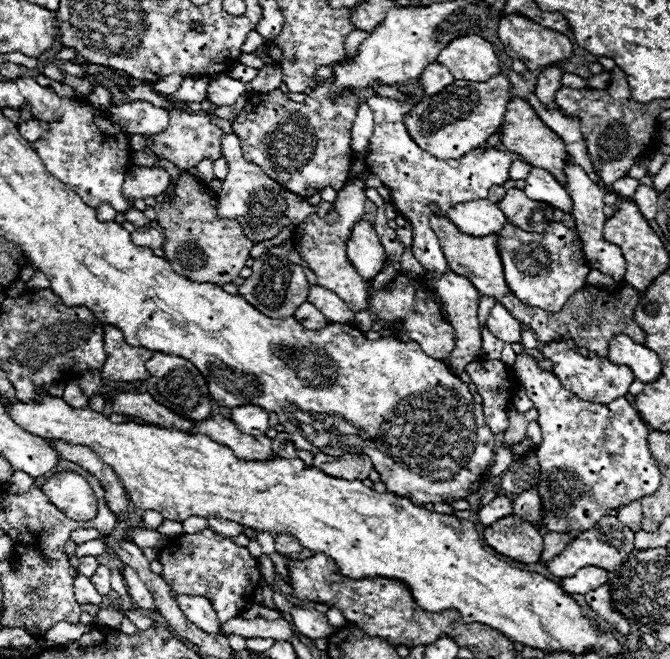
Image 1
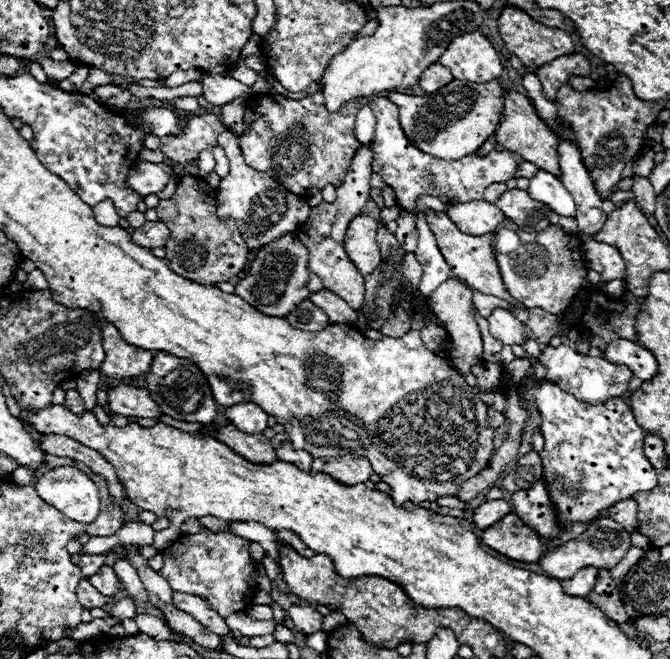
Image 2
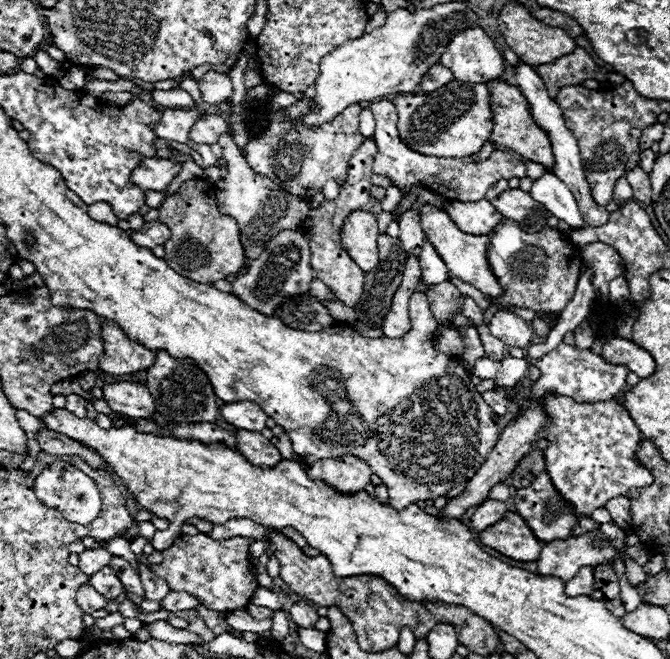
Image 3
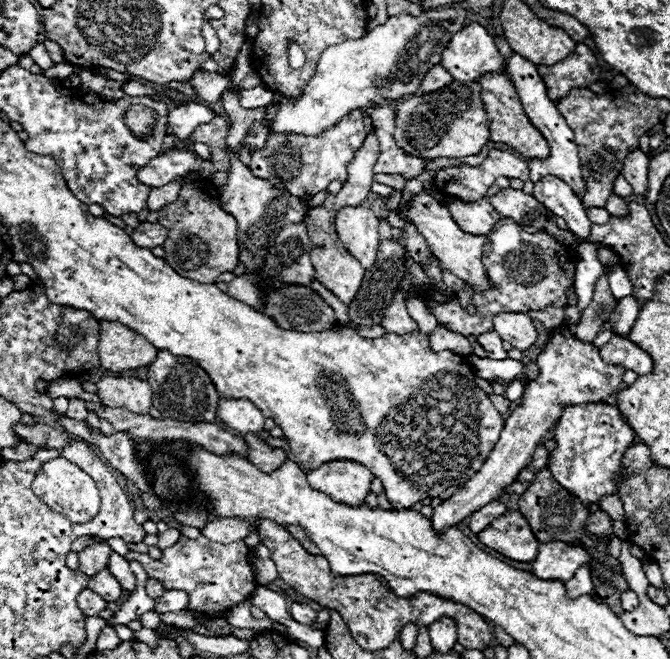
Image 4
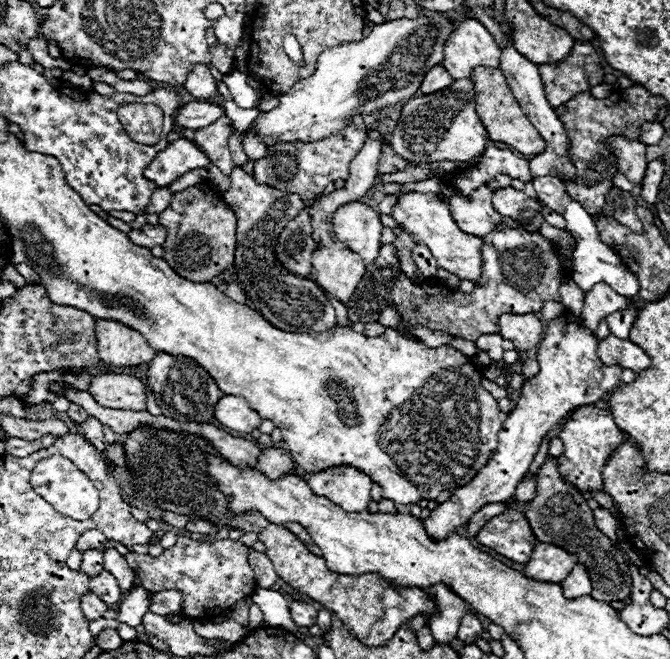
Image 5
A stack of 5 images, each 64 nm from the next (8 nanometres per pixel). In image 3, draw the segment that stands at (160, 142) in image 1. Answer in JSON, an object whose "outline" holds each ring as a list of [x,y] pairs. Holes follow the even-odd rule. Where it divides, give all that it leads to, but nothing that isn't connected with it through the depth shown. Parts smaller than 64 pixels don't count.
{"outline":[[[206,114],[192,126],[188,138],[196,144],[216,144],[224,132],[230,132],[226,120],[218,114]]]}

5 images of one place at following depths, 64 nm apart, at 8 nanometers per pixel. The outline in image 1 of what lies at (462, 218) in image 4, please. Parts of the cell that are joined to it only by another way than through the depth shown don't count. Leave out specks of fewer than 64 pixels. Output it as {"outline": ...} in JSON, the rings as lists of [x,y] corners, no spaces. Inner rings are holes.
{"outline":[[[488,200],[478,202],[462,202],[450,208],[450,220],[458,226],[460,232],[472,236],[490,236],[498,234],[508,222],[498,204]]]}

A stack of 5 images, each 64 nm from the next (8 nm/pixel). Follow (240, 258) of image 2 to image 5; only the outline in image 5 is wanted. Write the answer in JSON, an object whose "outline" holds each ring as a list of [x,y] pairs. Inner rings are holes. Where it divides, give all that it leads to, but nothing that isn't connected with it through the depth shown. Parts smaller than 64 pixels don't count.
{"outline":[[[196,186],[176,192],[170,206],[160,214],[160,226],[168,232],[166,242],[162,244],[164,258],[176,274],[182,274],[182,278],[210,282],[214,276],[234,266],[236,214],[226,208],[222,198],[206,194]]]}

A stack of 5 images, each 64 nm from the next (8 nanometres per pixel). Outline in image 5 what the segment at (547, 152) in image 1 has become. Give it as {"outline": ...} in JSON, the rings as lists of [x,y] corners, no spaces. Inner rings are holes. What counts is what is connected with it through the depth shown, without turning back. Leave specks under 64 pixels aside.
{"outline":[[[474,70],[474,90],[478,102],[478,114],[488,130],[488,138],[494,142],[506,142],[514,150],[522,152],[524,156],[536,156],[546,150],[546,142],[538,134],[538,130],[528,122],[520,104],[516,102],[502,70]]]}

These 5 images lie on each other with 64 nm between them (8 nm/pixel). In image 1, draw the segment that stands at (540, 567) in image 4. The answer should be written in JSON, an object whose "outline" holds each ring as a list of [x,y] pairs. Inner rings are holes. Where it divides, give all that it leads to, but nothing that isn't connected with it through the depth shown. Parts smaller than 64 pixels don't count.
{"outline":[[[606,516],[596,522],[594,530],[586,530],[586,534],[580,534],[578,538],[574,538],[558,558],[546,564],[546,568],[560,578],[574,576],[580,568],[586,568],[586,566],[598,566],[614,572],[632,554],[632,550],[634,550],[634,532],[626,524],[622,524],[618,518]]]}

